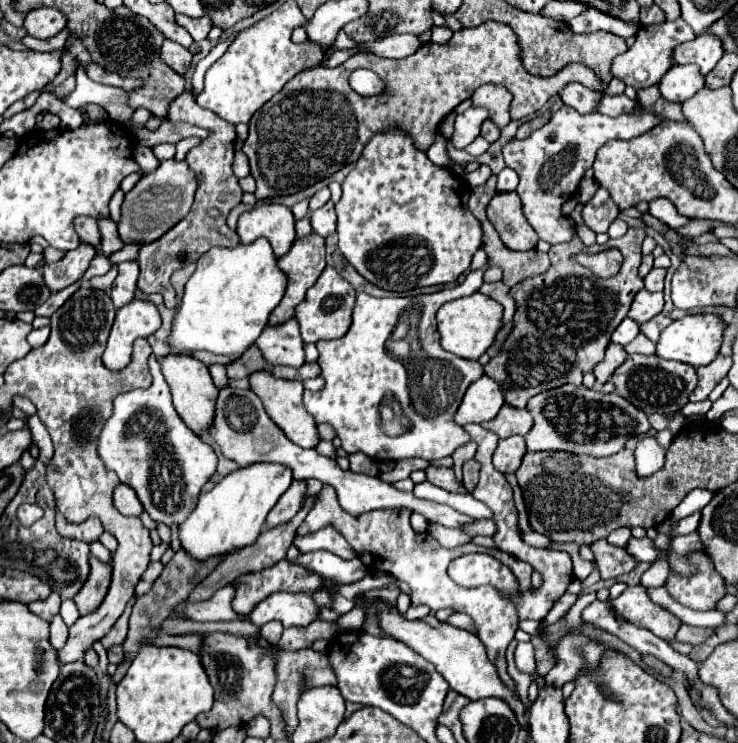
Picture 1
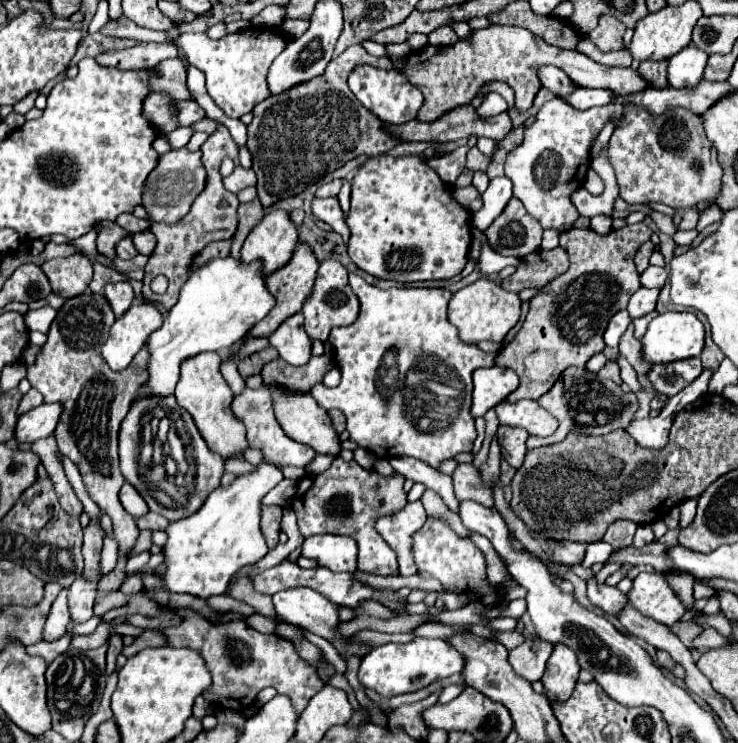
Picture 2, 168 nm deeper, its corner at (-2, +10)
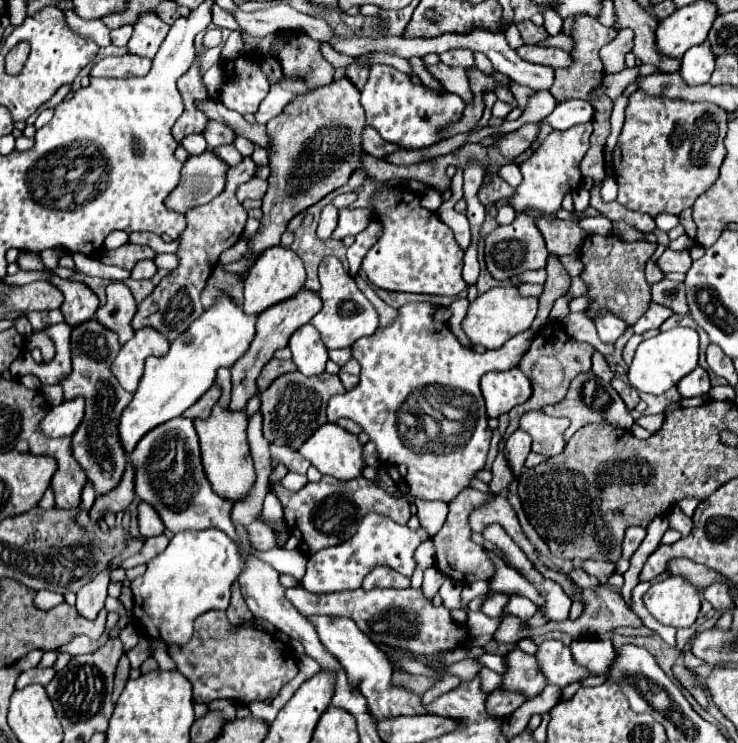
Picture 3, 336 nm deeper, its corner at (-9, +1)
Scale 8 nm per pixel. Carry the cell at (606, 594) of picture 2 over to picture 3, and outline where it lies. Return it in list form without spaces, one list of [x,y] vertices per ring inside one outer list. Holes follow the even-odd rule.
[[[577,564],[575,570],[571,572],[571,578],[573,578],[573,582],[575,582],[579,588],[593,588],[593,590],[595,590],[595,588],[601,586],[601,582],[595,582],[595,578],[591,578],[587,572],[583,572],[579,564]]]

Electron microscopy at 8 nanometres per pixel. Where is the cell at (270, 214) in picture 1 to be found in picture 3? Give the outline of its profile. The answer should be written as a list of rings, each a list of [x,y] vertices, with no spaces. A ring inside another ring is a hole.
[[[279,244],[271,246],[269,250],[263,250],[263,254],[259,254],[259,260],[255,260],[245,278],[243,310],[247,314],[261,314],[265,308],[295,296],[303,288],[303,284],[305,284],[305,266],[301,258],[291,248],[283,248]]]

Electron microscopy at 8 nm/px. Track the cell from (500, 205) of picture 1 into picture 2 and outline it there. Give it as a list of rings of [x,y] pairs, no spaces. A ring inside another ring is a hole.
[[[510,199],[500,217],[488,227],[488,245],[500,255],[526,257],[540,247],[542,225],[520,205],[520,201]]]

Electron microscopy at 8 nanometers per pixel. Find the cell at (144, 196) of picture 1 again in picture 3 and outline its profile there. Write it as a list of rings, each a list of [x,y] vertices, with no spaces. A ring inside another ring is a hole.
[[[209,150],[199,156],[189,156],[183,164],[179,186],[167,196],[165,206],[185,214],[193,206],[211,202],[225,188],[225,172],[227,164]]]

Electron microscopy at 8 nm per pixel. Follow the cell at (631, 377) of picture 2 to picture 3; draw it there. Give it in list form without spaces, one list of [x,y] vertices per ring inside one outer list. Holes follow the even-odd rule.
[[[570,312],[562,321],[563,328],[569,336],[573,336],[580,342],[587,342],[591,344],[597,351],[604,356],[610,355],[614,347],[610,344],[601,342],[597,336],[597,330],[593,321],[583,312]]]

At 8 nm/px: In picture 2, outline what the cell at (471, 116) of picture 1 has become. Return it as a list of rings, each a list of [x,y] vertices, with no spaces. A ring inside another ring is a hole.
[[[488,93],[486,101],[482,103],[482,107],[476,113],[480,117],[490,117],[490,115],[498,115],[502,111],[508,111],[508,103],[498,93]]]

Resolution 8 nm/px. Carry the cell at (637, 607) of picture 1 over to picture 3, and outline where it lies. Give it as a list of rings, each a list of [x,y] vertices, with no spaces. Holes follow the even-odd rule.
[[[669,576],[653,584],[643,602],[657,622],[673,628],[689,628],[697,620],[701,594],[681,576]]]

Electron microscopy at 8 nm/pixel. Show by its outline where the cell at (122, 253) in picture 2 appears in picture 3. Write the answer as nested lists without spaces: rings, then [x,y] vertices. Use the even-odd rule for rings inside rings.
[[[143,260],[143,262],[137,262],[135,264],[135,268],[131,270],[131,278],[143,280],[143,278],[151,278],[155,272],[157,272],[155,262],[153,260]]]

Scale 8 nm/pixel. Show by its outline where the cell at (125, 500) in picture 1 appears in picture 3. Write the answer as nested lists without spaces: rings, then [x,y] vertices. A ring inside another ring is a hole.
[[[139,502],[139,506],[137,506],[137,518],[139,518],[139,532],[143,536],[147,536],[147,538],[159,536],[165,530],[159,514],[147,502]]]

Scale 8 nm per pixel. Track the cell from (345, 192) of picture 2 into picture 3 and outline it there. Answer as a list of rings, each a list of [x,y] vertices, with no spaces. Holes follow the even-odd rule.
[[[343,208],[339,210],[339,224],[331,238],[345,238],[345,236],[357,236],[367,228],[371,222],[371,210],[369,208]]]

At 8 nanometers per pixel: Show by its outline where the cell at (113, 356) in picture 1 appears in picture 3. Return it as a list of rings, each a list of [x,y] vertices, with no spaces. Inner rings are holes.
[[[145,326],[143,330],[137,330],[129,342],[121,346],[117,358],[111,364],[111,370],[127,392],[135,392],[139,378],[143,376],[145,358],[163,356],[167,350],[167,338],[163,338],[157,330],[151,330],[151,326]]]

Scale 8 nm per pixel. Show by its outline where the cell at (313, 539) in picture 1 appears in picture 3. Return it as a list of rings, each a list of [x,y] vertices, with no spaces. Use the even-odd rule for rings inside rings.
[[[371,512],[361,522],[359,532],[351,540],[347,540],[339,546],[323,548],[323,550],[315,552],[313,556],[309,556],[307,574],[301,580],[301,584],[303,584],[303,588],[307,588],[309,592],[315,592],[315,594],[357,590],[361,586],[363,578],[369,574],[369,570],[373,570],[379,564],[389,566],[389,568],[393,568],[405,576],[411,576],[413,570],[417,568],[415,550],[425,540],[429,540],[429,534],[423,526],[419,526],[417,530],[411,530],[409,526],[397,524],[395,520],[391,520],[387,516]]]

